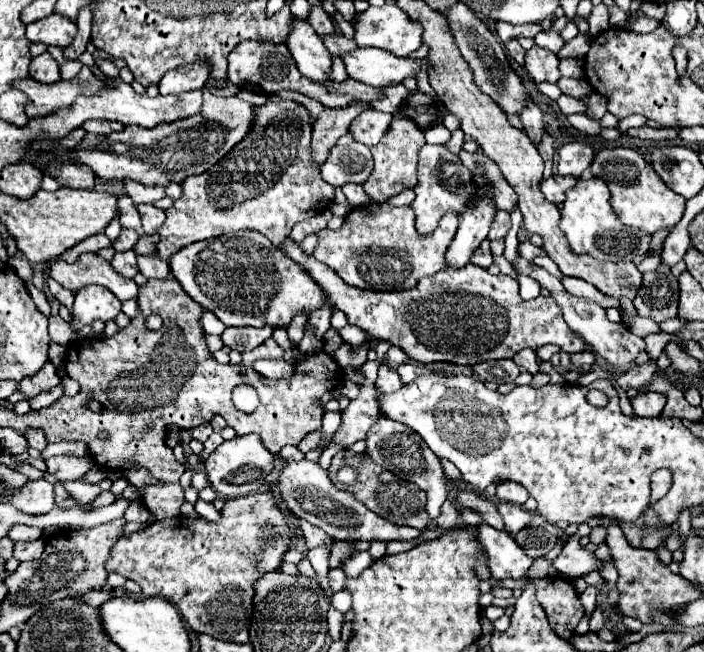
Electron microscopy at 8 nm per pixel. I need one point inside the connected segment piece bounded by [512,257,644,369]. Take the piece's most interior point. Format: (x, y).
(619, 347)

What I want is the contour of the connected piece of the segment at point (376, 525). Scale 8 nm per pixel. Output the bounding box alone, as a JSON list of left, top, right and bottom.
[278,459,420,543]

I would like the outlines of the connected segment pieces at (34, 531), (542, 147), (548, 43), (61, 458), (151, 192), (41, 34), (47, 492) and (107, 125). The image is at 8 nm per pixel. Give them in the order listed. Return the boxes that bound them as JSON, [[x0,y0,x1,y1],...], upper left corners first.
[[8,525,42,541],[536,127,554,177],[534,27,564,53],[46,455,92,481],[124,181,166,205],[26,13,76,49],[4,479,56,515],[82,121,124,135]]

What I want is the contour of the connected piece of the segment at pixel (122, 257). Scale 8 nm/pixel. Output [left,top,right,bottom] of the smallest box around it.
[110,251,138,279]

